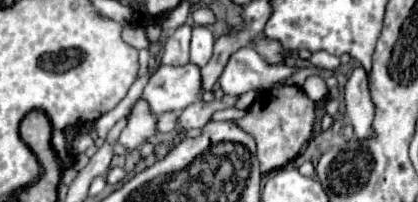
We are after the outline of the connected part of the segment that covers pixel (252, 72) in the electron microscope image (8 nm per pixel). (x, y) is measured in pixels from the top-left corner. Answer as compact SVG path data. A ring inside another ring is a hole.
M243 47L231 55L223 75L219 77L219 85L225 95L243 95L247 91L267 91L275 85L285 83L297 73L299 67L291 67L285 63L271 65L267 63L253 47Z

